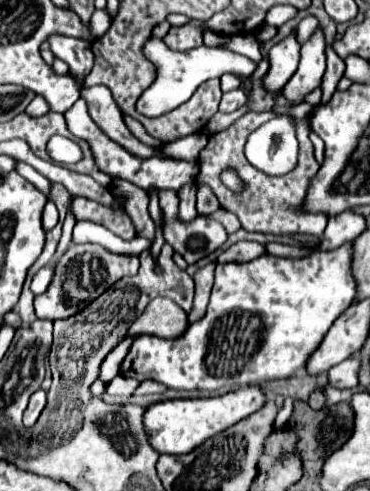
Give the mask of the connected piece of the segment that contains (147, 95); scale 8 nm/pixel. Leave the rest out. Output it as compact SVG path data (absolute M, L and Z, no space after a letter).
M150 37L144 47L142 47L144 57L156 67L156 79L154 83L140 95L136 109L138 113L146 115L146 117L158 117L164 115L176 107L180 107L184 101L188 101L194 91L208 79L212 77L222 77L224 73L238 73L238 75L246 75L250 77L252 71L256 69L256 63L250 61L248 57L242 57L238 53L232 53L228 49L214 49L214 47L196 47L192 51L172 51L164 45L162 39Z

